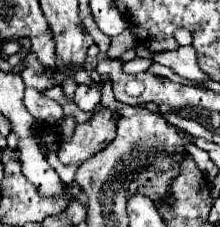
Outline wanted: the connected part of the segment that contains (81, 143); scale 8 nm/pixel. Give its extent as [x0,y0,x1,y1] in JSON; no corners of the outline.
[57,107,119,163]

